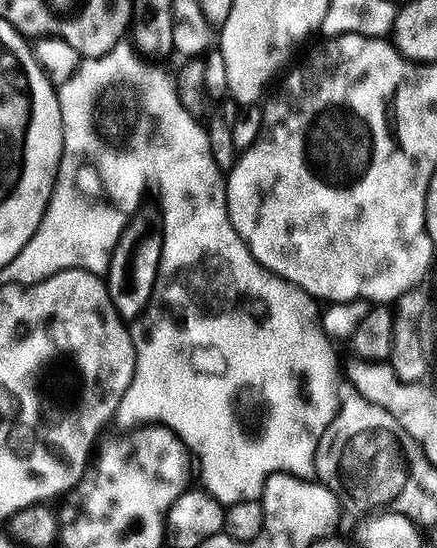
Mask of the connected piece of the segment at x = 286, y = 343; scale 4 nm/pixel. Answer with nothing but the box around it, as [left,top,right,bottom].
[49,39,339,506]

